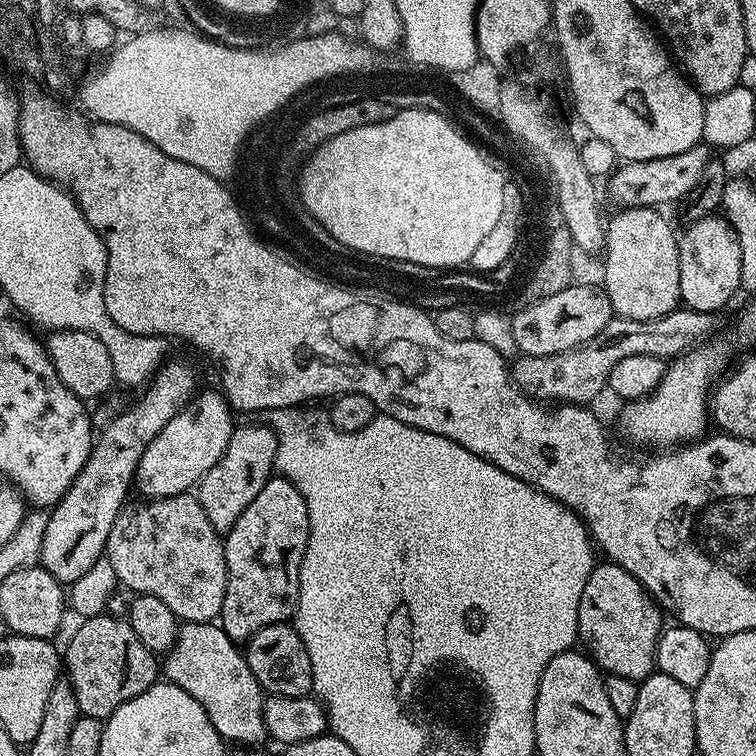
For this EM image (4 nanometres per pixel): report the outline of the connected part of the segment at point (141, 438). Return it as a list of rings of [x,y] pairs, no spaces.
[[[171,360],[157,368],[155,376],[139,393],[141,396],[121,416],[114,417],[101,432],[99,429],[86,466],[74,478],[68,493],[49,511],[39,563],[65,586],[75,583],[105,555],[110,526],[114,526],[114,518],[126,507],[128,487],[133,487],[136,467],[146,446],[154,442],[162,426],[197,391],[195,370],[180,360]]]

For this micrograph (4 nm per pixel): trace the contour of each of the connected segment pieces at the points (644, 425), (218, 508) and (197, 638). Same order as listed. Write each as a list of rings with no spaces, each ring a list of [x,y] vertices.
[[[705,343],[676,357],[665,367],[662,382],[652,391],[651,396],[641,400],[629,400],[623,405],[624,409],[620,412],[620,428],[634,443],[645,444],[648,450],[668,450],[673,446],[691,444],[705,435],[704,427],[710,424],[710,393],[729,367],[728,360],[724,357],[723,346],[712,343]]]
[[[267,423],[248,424],[245,428],[237,427],[233,431],[230,442],[226,442],[226,450],[210,470],[200,479],[198,499],[202,510],[206,510],[206,518],[210,518],[210,526],[221,534],[227,534],[242,518],[242,510],[258,498],[258,490],[271,480],[276,466],[278,438],[273,434]]]
[[[181,623],[175,644],[163,657],[162,676],[167,683],[186,690],[186,694],[190,694],[190,698],[194,698],[194,702],[198,702],[202,710],[206,710],[210,722],[214,722],[214,730],[218,730],[224,741],[235,745],[234,743],[260,744],[266,740],[266,693],[258,678],[254,678],[237,641],[231,640],[219,623]]]

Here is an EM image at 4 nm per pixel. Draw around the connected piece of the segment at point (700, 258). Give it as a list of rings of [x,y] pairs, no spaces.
[[[720,214],[703,216],[701,220],[691,221],[685,232],[678,236],[680,245],[680,298],[683,307],[692,308],[695,312],[719,313],[732,300],[735,292],[741,291],[740,271],[742,270],[742,253],[739,249],[738,234]]]

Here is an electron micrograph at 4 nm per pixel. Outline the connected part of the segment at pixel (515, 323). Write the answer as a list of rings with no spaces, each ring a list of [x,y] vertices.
[[[573,282],[566,290],[550,294],[537,304],[524,304],[517,316],[511,317],[514,342],[517,349],[526,356],[562,354],[566,350],[580,348],[590,342],[614,318],[612,303],[603,287]]]

